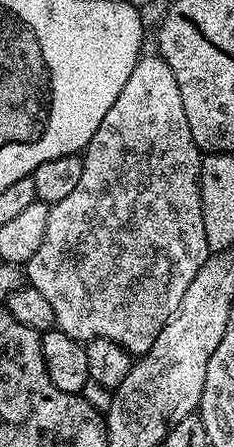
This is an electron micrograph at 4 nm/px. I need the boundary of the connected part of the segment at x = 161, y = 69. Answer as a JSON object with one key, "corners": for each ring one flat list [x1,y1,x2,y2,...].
{"corners":[[144,54,137,61,133,73,129,73,129,81,125,81,125,89,117,93,117,101,113,101,113,109,105,113,101,125,97,125,97,133,89,141,82,152,83,168,81,177,74,187,73,193,65,197,65,201,50,204,49,226,45,229,45,237,41,240,37,253,25,265,26,282,37,293,42,293,49,301,55,314,55,327,69,337,80,341,108,339,125,348,132,357,144,355,157,341,157,333,165,329,169,317,177,313,177,305,181,305,181,297,185,297,185,289,189,289,189,281,197,277,197,269,205,265,209,254,209,244,205,233,205,217,199,192,199,165,201,152,189,133,189,121,185,121,185,105,181,105,181,89,177,89,177,77,173,77,173,69,158,54]]}

